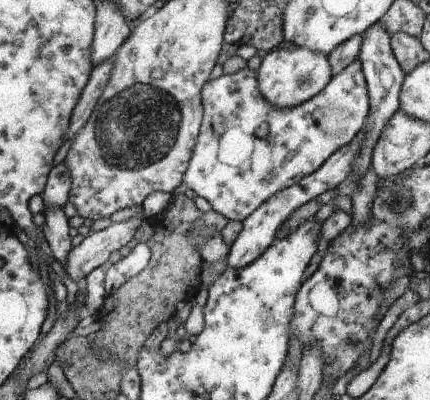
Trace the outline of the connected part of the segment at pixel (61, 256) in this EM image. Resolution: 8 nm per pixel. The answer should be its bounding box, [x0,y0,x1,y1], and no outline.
[41,207,73,266]

